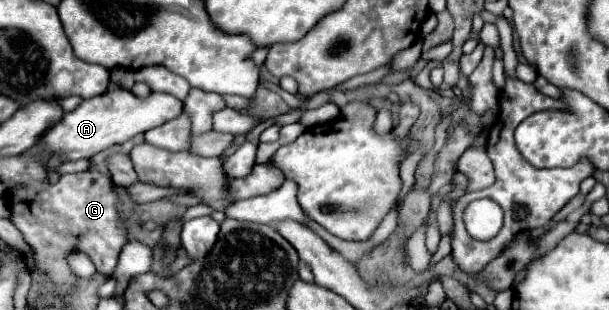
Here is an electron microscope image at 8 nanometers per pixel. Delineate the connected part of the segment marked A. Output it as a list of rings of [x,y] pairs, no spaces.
[[[114,89],[106,91],[104,95],[96,95],[92,99],[82,101],[78,109],[72,113],[64,113],[64,119],[56,123],[40,141],[40,147],[44,149],[44,155],[64,155],[68,161],[78,159],[90,159],[96,153],[124,143],[136,135],[144,135],[146,131],[160,127],[172,119],[176,119],[182,113],[182,101],[174,95],[152,91],[148,97],[136,97],[130,89]]]

